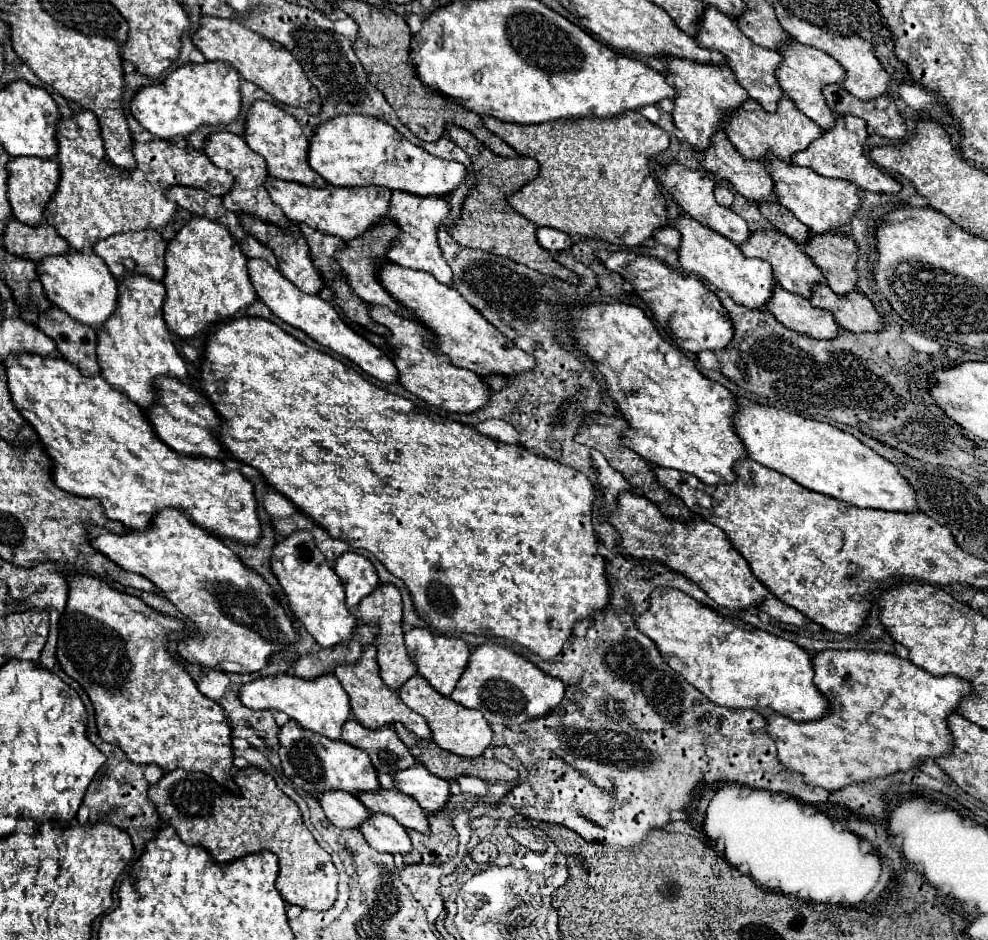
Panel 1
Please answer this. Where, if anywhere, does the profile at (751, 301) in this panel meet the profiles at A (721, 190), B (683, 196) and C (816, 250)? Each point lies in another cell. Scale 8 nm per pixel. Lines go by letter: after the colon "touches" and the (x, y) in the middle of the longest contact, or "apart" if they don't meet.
A: apart
B: touches (711, 229)
C: apart

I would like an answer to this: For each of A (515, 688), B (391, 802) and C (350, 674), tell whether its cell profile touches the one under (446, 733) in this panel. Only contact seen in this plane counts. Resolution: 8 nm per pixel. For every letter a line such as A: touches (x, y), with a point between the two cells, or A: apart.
A: touches (470, 708)
B: apart
C: touches (416, 712)

